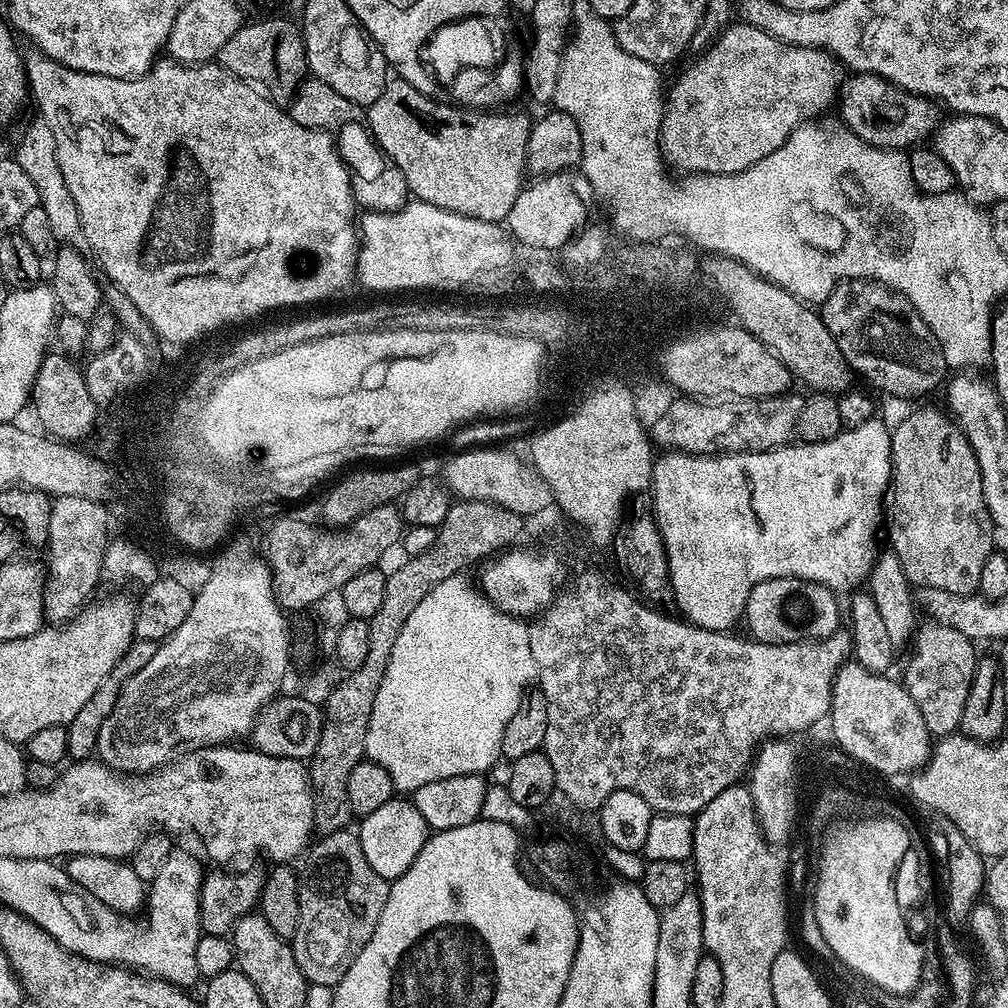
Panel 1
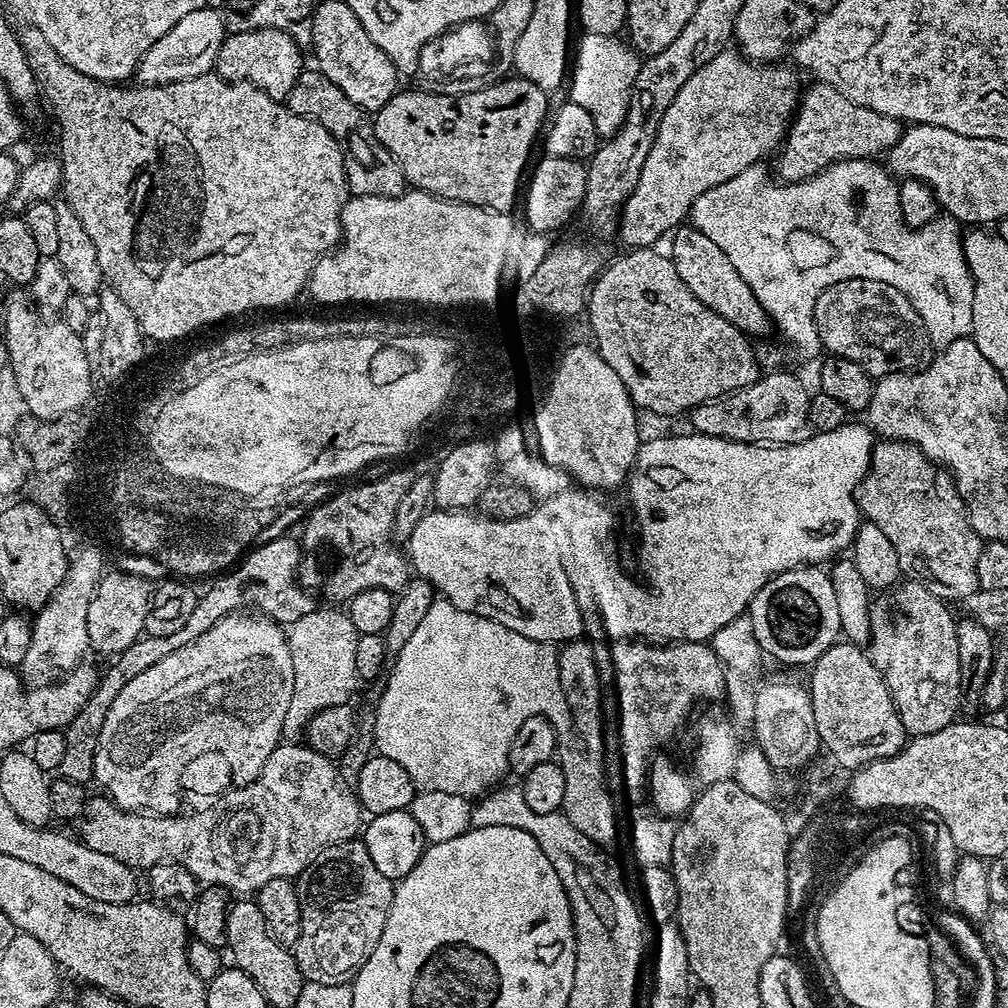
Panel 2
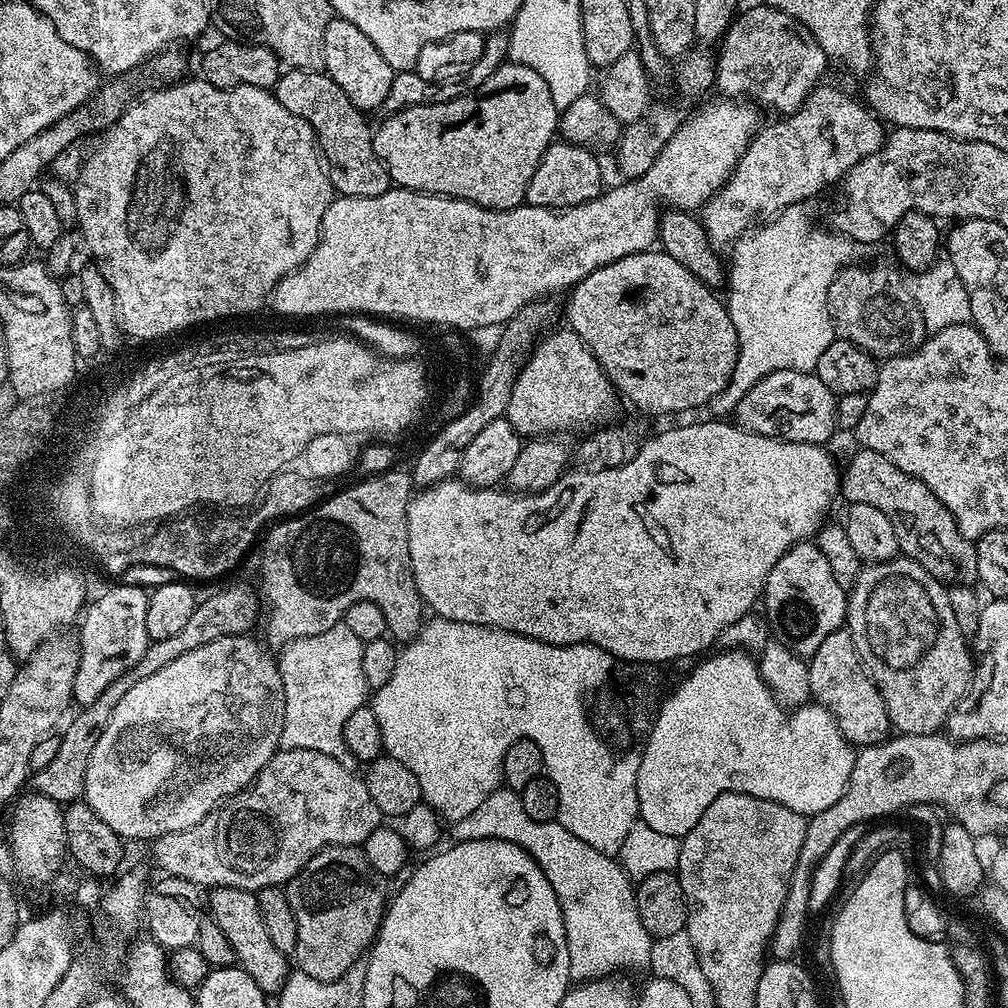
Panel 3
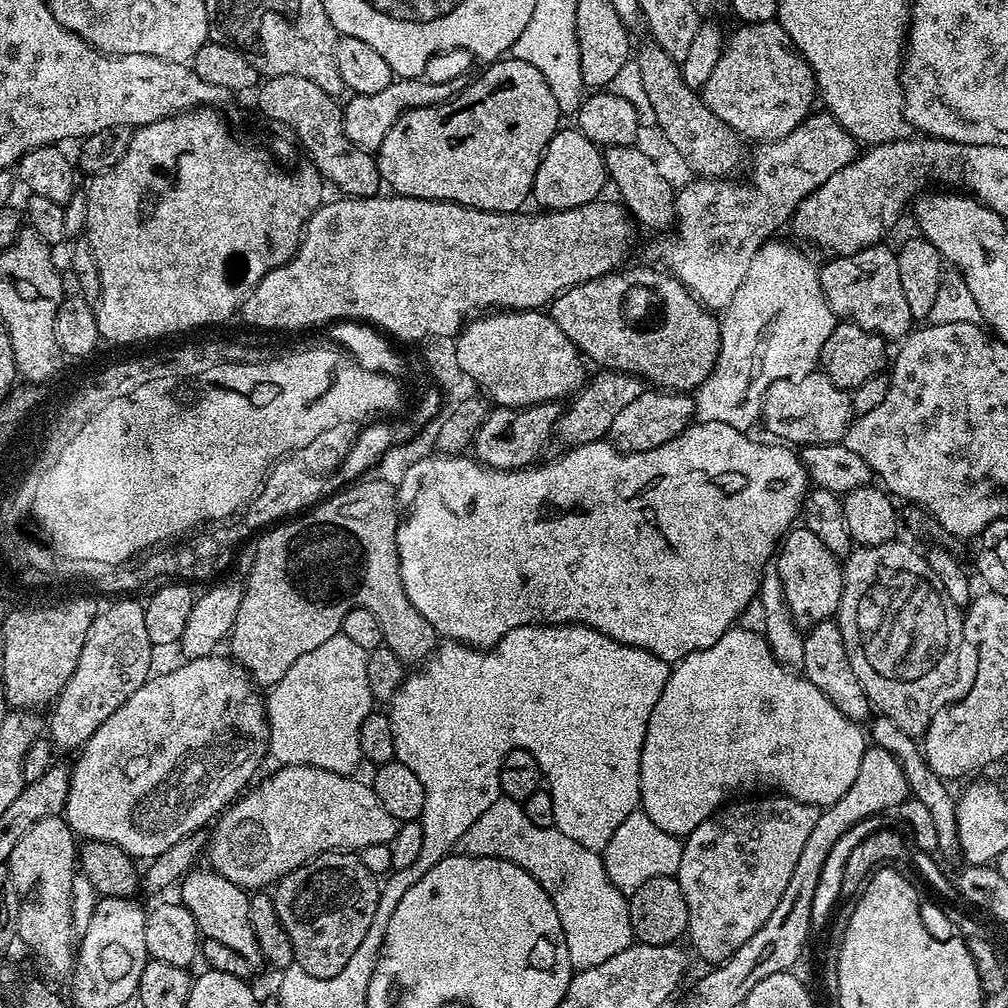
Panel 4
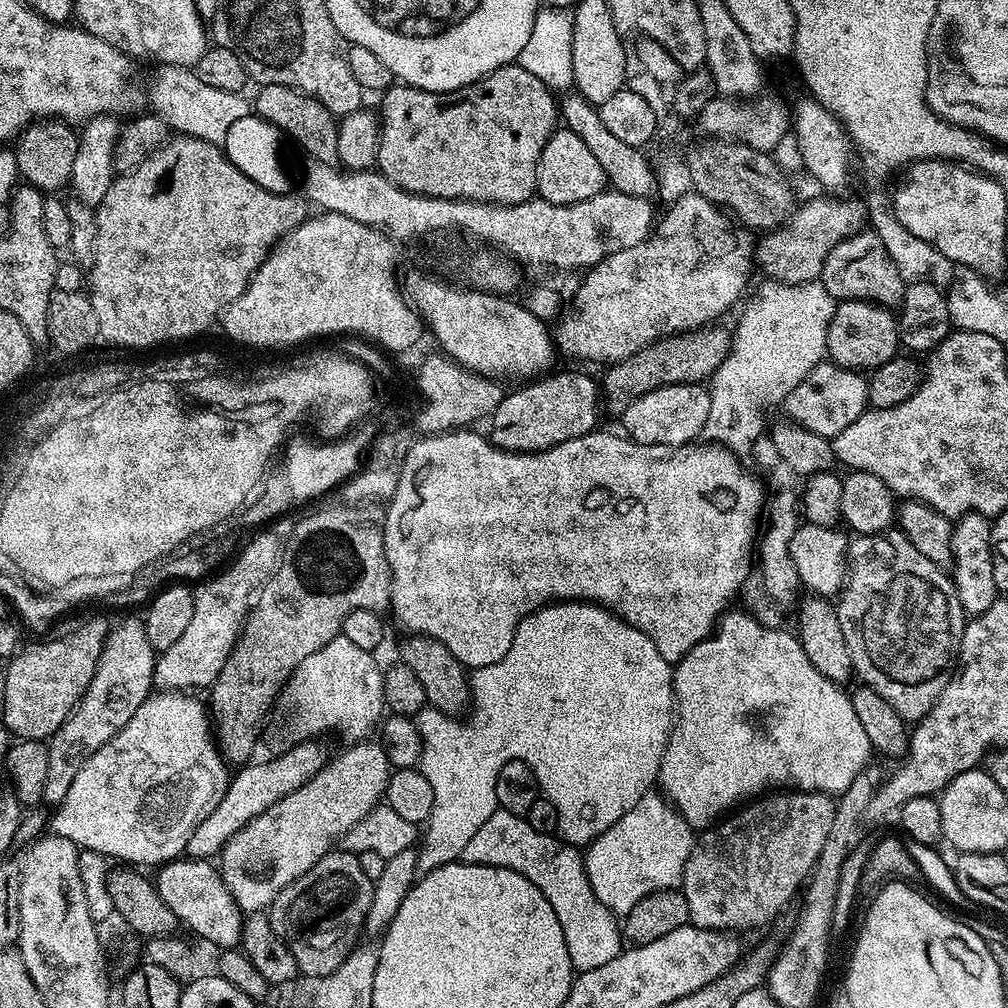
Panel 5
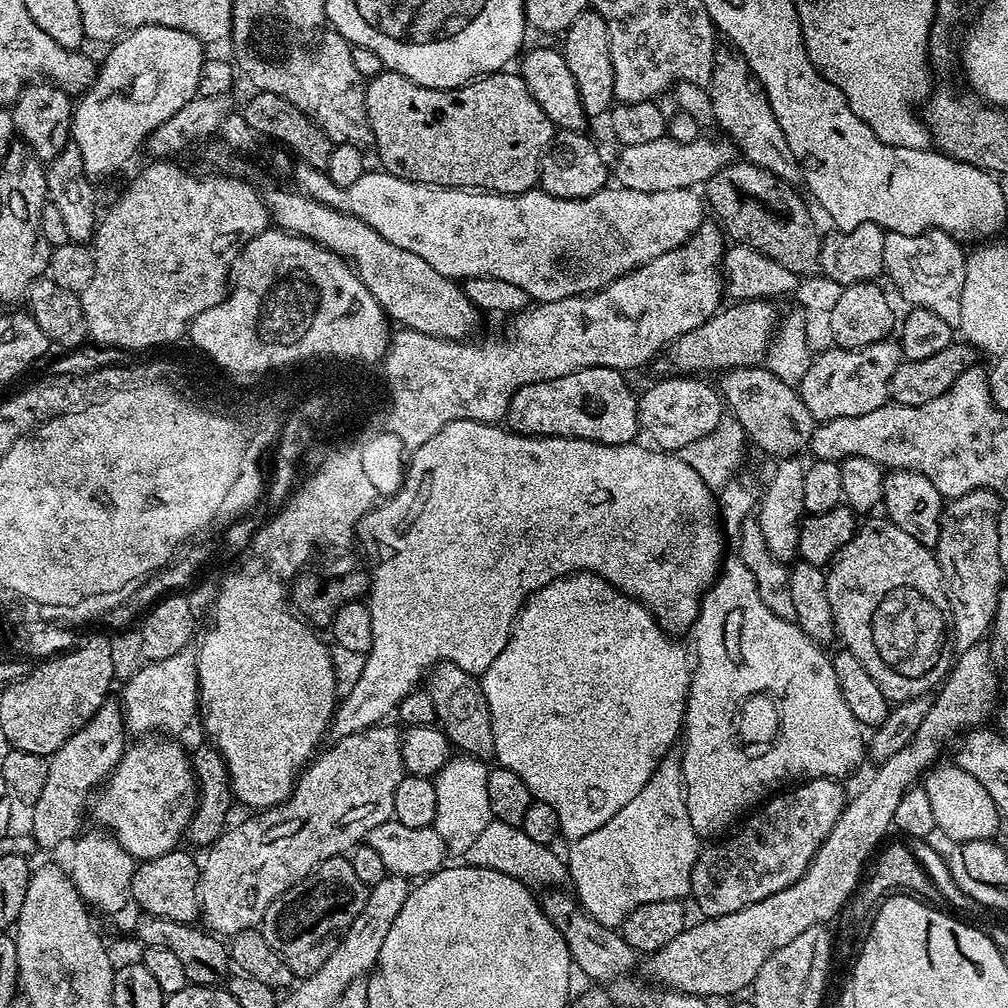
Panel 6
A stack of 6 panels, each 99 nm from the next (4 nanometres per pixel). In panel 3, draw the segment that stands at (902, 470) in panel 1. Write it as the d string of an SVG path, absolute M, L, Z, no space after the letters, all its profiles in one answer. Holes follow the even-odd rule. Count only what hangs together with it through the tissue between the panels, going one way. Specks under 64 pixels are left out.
M860 448L848 460L848 465L843 465L842 479L840 481L840 490L843 499L848 504L857 504L866 502L866 506L875 506L890 518L890 523L898 533L898 542L900 551L903 555L909 556L914 562L918 562L928 573L936 580L943 582L948 586L972 586L977 583L978 558L976 557L976 545L968 540L958 530L950 510L923 484L918 478L906 474L890 462L882 454L878 454L869 448Z

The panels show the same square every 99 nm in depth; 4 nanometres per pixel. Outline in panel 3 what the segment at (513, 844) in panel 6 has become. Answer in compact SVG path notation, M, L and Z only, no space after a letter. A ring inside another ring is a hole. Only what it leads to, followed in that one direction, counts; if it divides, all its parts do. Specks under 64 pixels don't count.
M507 786L495 788L474 810L474 814L466 814L466 818L455 821L451 825L452 840L505 840L522 846L540 864L540 869L546 874L554 894L558 898L558 906L562 910L566 942L570 950L570 974L576 982L598 980L605 976L623 973L623 968L644 968L651 958L651 948L654 937L648 933L646 926L638 918L636 909L636 893L633 881L620 866L619 859L594 850L594 846L586 846L582 838L574 838L570 830L566 830L558 822L543 824L534 822L526 810L522 810L519 792L513 792Z

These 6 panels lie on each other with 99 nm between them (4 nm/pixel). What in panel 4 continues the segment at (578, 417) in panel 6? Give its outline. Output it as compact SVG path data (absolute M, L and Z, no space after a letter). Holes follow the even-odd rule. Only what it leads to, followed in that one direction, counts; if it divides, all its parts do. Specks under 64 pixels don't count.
M556 402L531 404L529 408L493 407L474 437L475 459L488 468L507 472L535 465L541 459L540 451L547 446L548 439L553 439L561 411L561 405Z

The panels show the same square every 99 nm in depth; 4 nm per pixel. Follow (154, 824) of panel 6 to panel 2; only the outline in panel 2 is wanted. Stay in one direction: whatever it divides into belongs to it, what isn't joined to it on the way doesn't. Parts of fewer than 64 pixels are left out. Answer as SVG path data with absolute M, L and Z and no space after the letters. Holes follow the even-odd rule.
M239 611L233 612L230 616L223 616L218 622L214 622L204 634L194 638L194 642L174 650L174 654L162 658L162 662L154 662L154 666L150 666L150 670L142 670L142 674L138 674L138 678L130 678L130 682L126 682L126 686L122 686L122 690L118 690L118 698L114 698L114 702L106 714L106 722L102 722L102 730L98 734L98 746L94 750L94 770L92 774L95 783L100 783L105 788L101 789L106 793L108 799L124 811L127 811L130 807L134 807L134 809L137 807L138 809L152 807L161 811L171 809L176 814L179 809L176 806L174 790L177 789L178 774L180 770L192 763L196 754L221 756L225 760L231 761L228 771L236 781L254 782L258 778L262 766L266 766L266 758L270 758L270 754L276 749L276 745L281 743L284 736L283 723L286 719L286 712L290 708L293 693L294 669L285 629L275 620L269 620L267 616L259 614L245 614L243 611Z

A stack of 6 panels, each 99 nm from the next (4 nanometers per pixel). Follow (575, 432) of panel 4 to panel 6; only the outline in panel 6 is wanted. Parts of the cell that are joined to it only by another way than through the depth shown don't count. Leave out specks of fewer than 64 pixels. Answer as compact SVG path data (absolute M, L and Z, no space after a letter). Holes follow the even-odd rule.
M766 298L739 301L723 307L700 327L687 331L678 339L671 341L666 356L673 370L680 376L704 374L700 372L732 371L733 368L746 368L761 365L767 357L768 345L775 333L780 318L773 301Z

